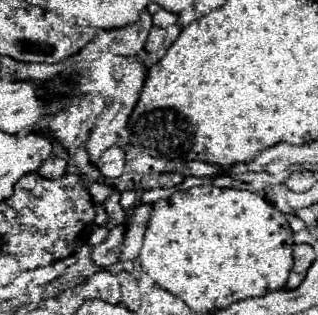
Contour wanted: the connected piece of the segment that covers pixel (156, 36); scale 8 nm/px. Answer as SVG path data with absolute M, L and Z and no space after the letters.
M152 26L152 30L150 30L150 34L148 34L148 40L146 40L146 46L144 46L144 48L146 48L148 52L154 52L154 50L158 50L158 48L162 46L164 38L166 38L166 32L164 32L162 28Z

